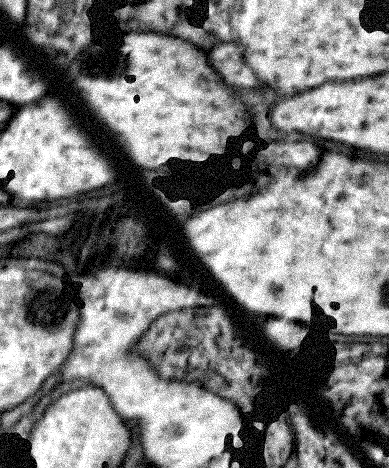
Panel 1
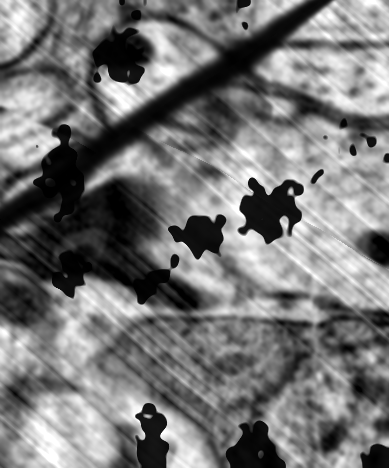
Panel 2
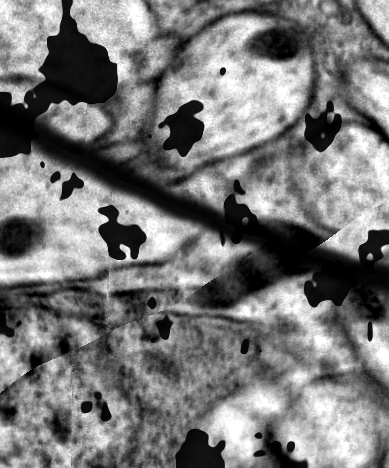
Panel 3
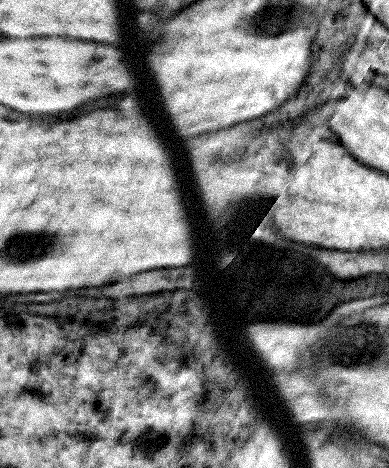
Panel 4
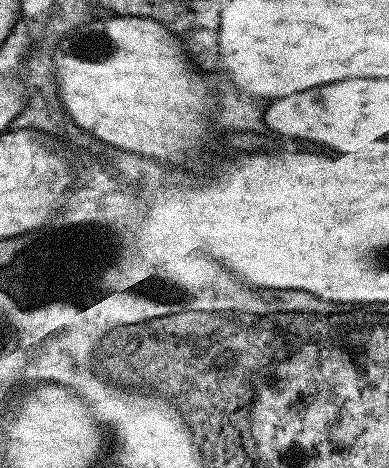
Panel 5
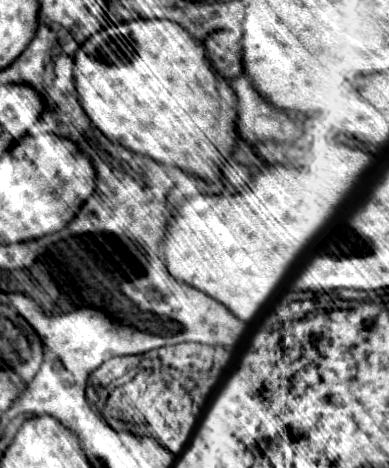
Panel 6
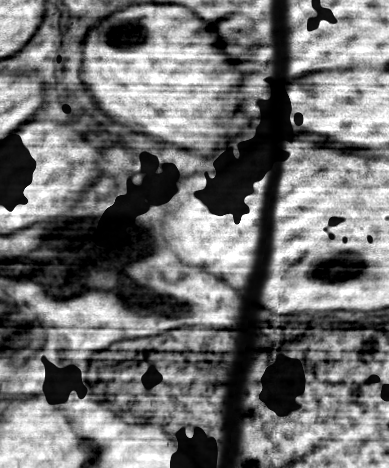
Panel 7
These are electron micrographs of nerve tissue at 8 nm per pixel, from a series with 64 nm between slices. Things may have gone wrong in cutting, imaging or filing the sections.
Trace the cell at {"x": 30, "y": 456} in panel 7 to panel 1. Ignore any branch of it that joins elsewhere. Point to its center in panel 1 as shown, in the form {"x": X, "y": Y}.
{"x": 81, "y": 437}

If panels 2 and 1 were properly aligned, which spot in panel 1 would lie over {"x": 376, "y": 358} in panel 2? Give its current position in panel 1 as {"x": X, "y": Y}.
{"x": 347, "y": 374}

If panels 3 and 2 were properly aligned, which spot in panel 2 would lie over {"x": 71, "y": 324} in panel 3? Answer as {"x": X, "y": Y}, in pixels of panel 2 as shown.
{"x": 352, "y": 355}

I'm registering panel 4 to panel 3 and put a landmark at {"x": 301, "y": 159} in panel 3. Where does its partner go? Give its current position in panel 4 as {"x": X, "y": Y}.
{"x": 289, "y": 133}

